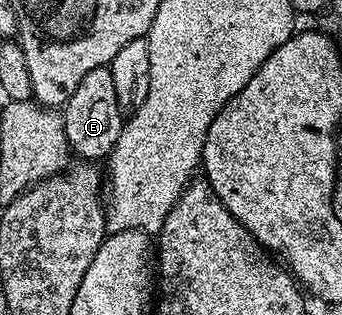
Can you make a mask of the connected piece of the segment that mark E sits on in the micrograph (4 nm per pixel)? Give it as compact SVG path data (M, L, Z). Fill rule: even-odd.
M111 66L90 69L90 73L78 81L78 89L74 89L64 104L62 114L62 133L68 139L71 154L84 161L107 160L122 133L126 118L118 101L118 92L114 90Z

